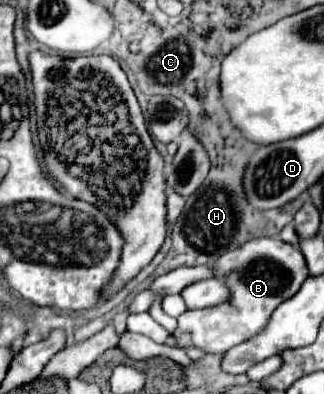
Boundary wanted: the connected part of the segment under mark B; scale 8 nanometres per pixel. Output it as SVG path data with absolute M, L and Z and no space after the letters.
M254 238L240 248L222 254L212 264L212 268L214 278L224 278L224 282L232 290L230 300L204 310L186 310L178 318L176 332L168 332L164 326L152 320L148 312L130 314L128 330L140 332L156 342L166 342L168 338L174 338L178 348L182 350L200 348L206 354L222 354L226 350L226 342L244 342L256 332L260 332L276 306L292 298L292 294L298 292L300 282L308 278L306 262L300 248L278 238Z

